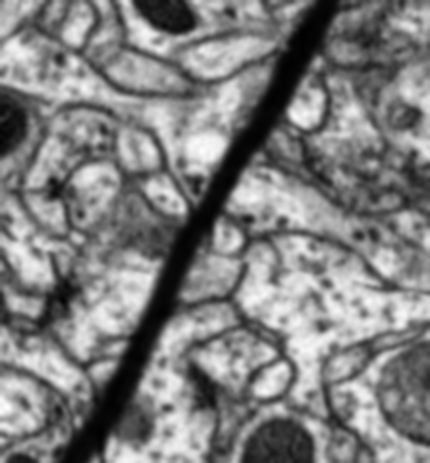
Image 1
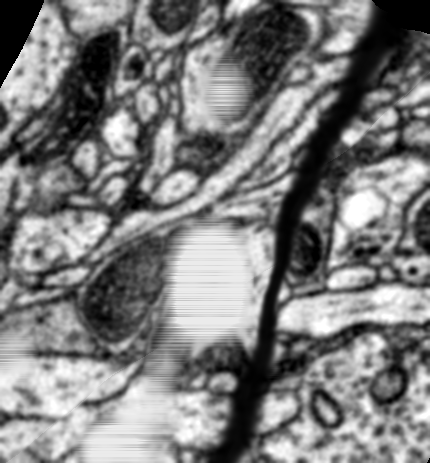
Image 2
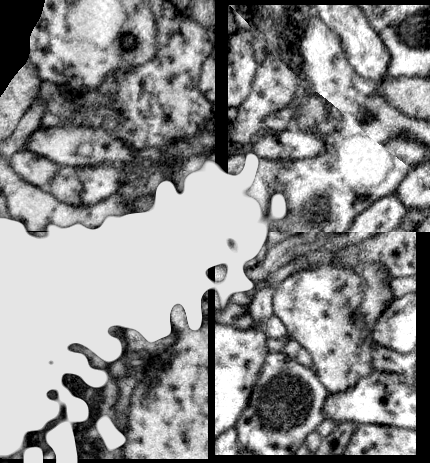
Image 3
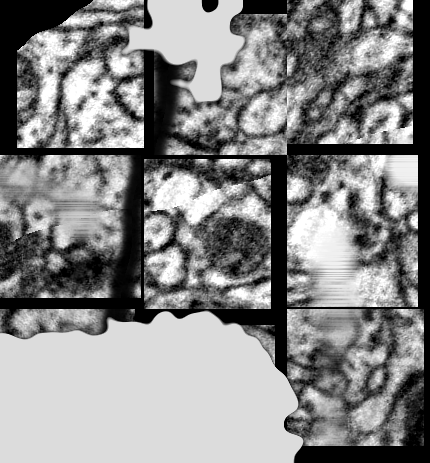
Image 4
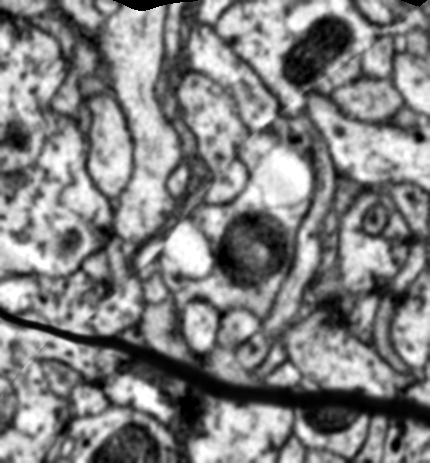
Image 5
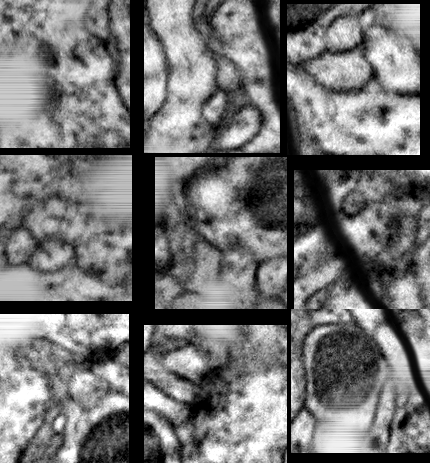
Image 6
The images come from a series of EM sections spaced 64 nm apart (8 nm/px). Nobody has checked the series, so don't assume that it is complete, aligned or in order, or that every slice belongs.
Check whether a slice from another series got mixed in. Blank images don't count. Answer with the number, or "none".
2

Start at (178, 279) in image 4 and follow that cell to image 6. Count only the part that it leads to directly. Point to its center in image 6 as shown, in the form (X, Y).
(272, 275)

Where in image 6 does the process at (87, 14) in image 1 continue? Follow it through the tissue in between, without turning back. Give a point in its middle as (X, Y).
(398, 68)

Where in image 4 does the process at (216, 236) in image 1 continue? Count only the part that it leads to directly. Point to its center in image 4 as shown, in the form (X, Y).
(152, 233)

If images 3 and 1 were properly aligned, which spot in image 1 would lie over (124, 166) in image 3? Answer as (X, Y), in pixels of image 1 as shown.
(368, 235)

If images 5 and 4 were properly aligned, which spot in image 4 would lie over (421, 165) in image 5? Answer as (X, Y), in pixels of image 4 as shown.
(406, 335)

